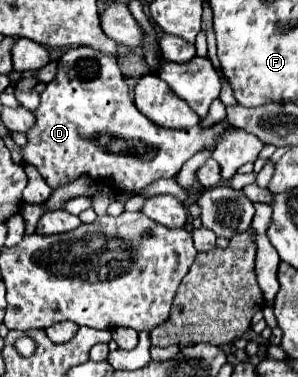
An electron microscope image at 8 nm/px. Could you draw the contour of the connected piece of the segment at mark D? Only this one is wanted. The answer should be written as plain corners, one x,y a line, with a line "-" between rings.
71,48
67,50
57,68
57,76
41,94
41,104
33,112
35,124
27,130
27,144
23,146
23,164
31,164
39,170
45,182
55,190
63,184
77,180
79,176
89,176
91,180
107,180
115,184
117,192
143,192
151,182
159,178
173,178
181,166
201,150
213,150
223,138
227,128
233,128
227,120
213,126
203,126
201,122
193,128
171,130
151,124
133,104
129,96
129,86
117,66
117,56
99,52
95,48

